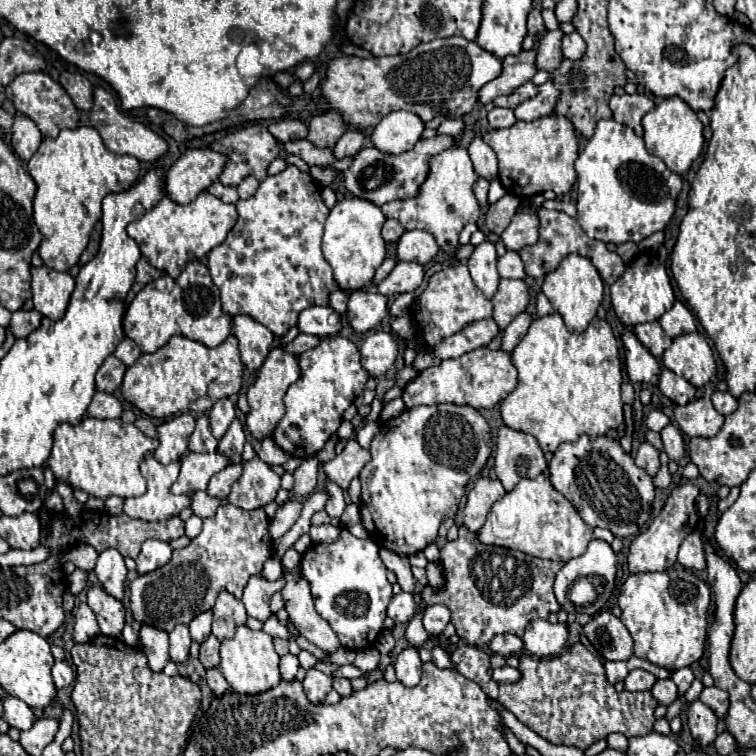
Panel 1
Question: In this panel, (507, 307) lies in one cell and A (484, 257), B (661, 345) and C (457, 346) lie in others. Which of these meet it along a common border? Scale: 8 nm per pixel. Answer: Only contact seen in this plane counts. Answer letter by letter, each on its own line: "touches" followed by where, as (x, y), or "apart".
A: touches (497, 289)
B: apart
C: touches (497, 323)

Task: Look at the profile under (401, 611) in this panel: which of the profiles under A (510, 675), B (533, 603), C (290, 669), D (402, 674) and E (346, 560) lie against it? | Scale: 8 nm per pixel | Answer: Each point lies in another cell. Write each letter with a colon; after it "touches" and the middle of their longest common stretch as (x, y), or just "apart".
A: apart
B: touches (415, 613)
C: apart
D: apart
E: touches (387, 605)

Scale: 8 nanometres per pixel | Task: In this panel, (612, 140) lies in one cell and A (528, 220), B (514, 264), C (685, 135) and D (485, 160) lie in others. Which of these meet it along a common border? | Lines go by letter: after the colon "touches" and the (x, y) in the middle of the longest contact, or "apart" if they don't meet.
A: apart
B: apart
C: touches (660, 158)
D: apart

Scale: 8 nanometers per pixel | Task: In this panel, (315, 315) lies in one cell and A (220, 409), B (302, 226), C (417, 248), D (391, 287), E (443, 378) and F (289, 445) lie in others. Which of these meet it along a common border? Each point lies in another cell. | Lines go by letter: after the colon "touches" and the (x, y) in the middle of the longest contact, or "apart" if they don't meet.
A: apart
B: touches (308, 307)
C: apart
D: apart
E: apart
F: touches (328, 335)

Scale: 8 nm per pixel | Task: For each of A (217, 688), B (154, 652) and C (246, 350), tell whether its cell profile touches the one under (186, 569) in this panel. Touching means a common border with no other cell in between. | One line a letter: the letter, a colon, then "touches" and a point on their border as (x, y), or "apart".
A: apart
B: touches (155, 627)
C: apart

